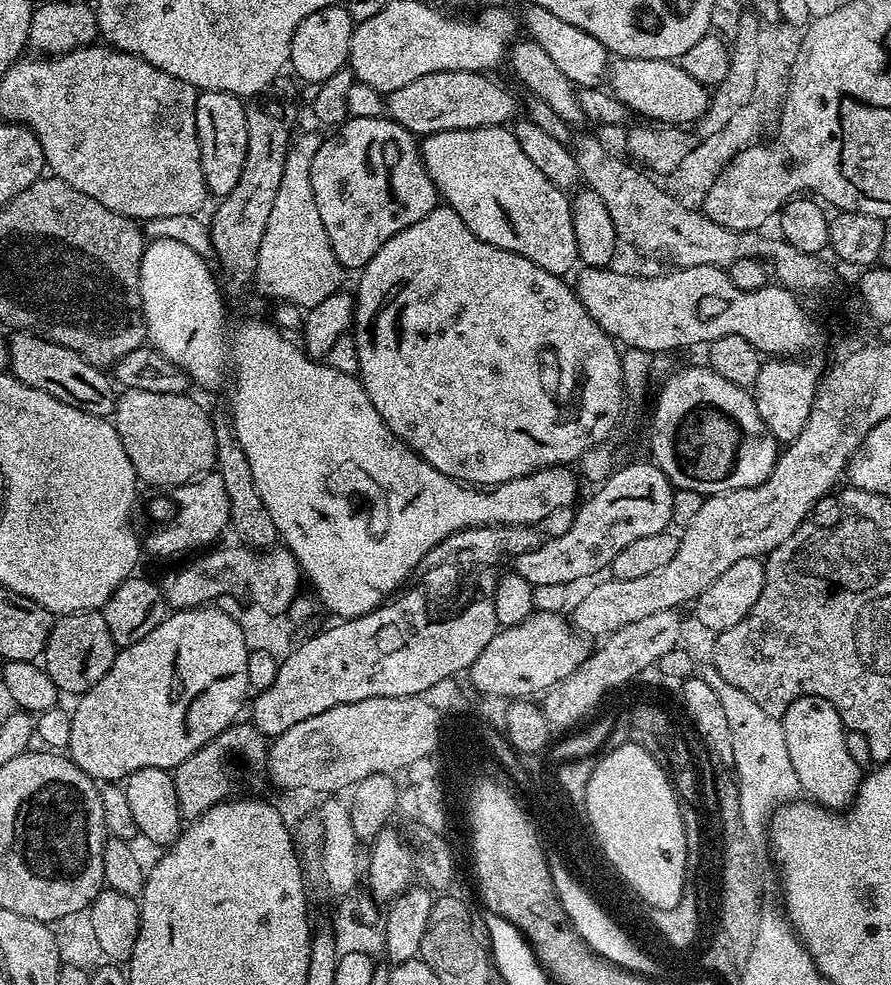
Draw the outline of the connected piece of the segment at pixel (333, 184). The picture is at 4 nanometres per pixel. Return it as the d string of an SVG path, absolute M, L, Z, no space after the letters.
M383 115L372 118L351 117L333 132L336 133L329 140L328 137L321 139L318 154L314 154L314 162L310 166L310 182L314 186L314 202L318 202L318 214L322 214L322 226L326 226L330 246L334 246L334 254L338 258L338 262L346 270L352 270L352 268L360 270L370 262L370 258L374 258L374 254L378 254L378 250L383 244L390 242L390 238L394 238L394 234L406 230L406 226L414 226L414 222L418 222L418 218L426 218L426 214L430 214L430 210L437 208L438 193L430 174L426 170L424 159L420 157L420 146L417 137L413 136L410 130L398 126L398 122L387 119Z

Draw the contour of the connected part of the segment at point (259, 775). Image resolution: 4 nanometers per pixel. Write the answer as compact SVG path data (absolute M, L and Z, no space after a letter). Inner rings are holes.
M237 722L218 734L202 750L190 754L186 762L174 769L176 797L180 815L184 818L195 818L203 812L209 812L214 806L226 800L243 797L251 788L256 788L266 776L270 740L251 722Z

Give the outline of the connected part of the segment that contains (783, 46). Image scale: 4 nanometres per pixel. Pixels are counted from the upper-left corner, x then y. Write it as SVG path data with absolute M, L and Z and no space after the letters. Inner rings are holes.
M764 24L760 29L758 50L762 58L758 62L758 82L754 82L754 98L722 130L717 136L711 137L707 142L701 143L695 149L691 157L690 165L696 172L700 172L700 180L692 180L688 188L697 194L703 194L712 183L713 177L724 171L729 160L736 157L743 148L748 148L752 144L761 143L764 128L771 129L779 121L780 109L784 107L784 92L782 91L782 77L787 78L792 75L794 58L798 58L798 46L802 46L804 37L801 29L795 28L792 24ZM780 75L781 80L780 80Z

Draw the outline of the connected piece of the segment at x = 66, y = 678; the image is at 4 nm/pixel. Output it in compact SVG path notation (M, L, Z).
M93 610L90 612L71 612L68 616L61 616L52 625L52 633L49 635L48 644L42 655L42 667L48 672L61 693L76 692L83 694L88 692L110 670L118 649L114 638L110 634L110 626L106 626L106 618L103 611Z

